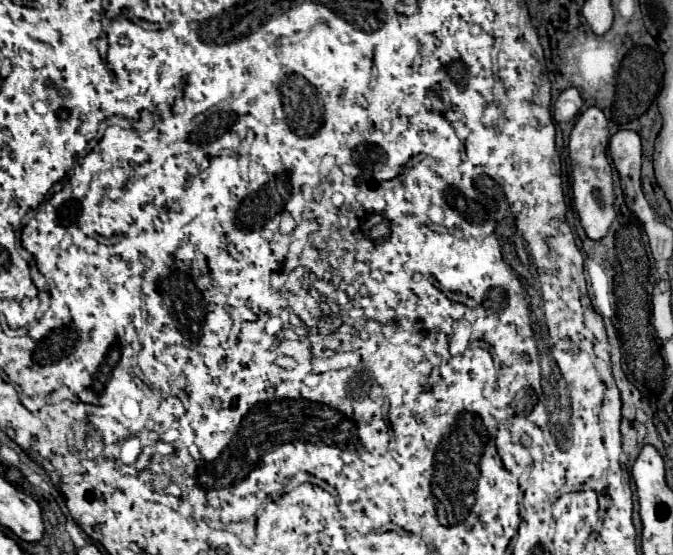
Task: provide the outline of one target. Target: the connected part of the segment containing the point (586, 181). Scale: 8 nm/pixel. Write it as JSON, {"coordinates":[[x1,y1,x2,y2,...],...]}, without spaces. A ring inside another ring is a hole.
{"coordinates":[[588,107,576,121,570,133,570,159,572,159,572,191,574,205,580,215,580,223,590,239,600,239,606,235,610,223,614,221,614,193,612,193,612,167,606,157,610,131,608,119,598,107]]}

